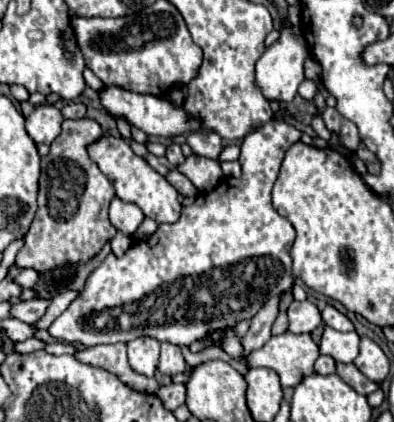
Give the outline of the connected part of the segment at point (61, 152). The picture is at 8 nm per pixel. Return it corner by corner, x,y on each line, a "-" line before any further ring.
90,118
64,120
62,134
52,142
50,154
42,158
38,212
26,234
26,242
16,256
20,268
34,268
44,274
70,264
86,264
116,234
116,228
108,220
108,206
116,196
114,186
86,152
86,144
100,136
100,124

